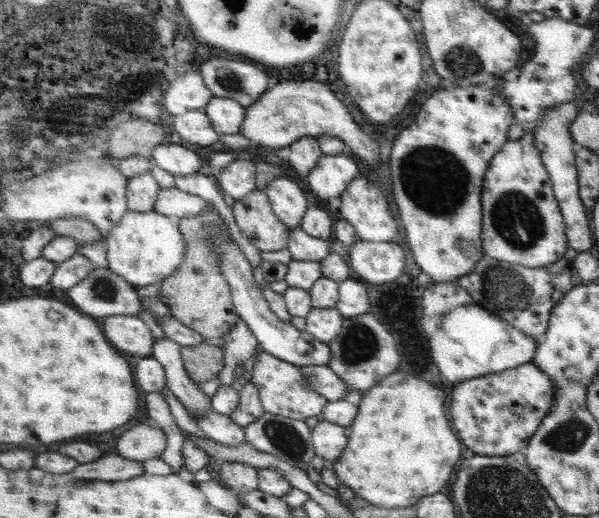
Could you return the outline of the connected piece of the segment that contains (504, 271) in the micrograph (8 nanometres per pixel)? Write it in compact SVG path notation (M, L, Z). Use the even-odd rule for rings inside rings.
M481 256L471 274L457 278L457 286L465 288L475 306L487 314L511 324L521 334L529 336L535 344L543 340L551 310L573 288L581 284L573 266L567 260L557 260L545 268L519 268L517 264L503 264L489 256Z

